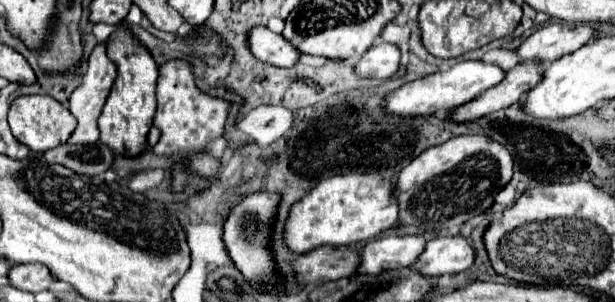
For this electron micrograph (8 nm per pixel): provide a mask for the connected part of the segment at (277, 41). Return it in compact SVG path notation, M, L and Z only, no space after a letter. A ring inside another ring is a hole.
M256 26L250 32L248 42L250 42L252 54L266 64L290 68L300 58L300 50L292 48L292 44L288 44L288 40L284 40L280 34L270 32L266 26Z

